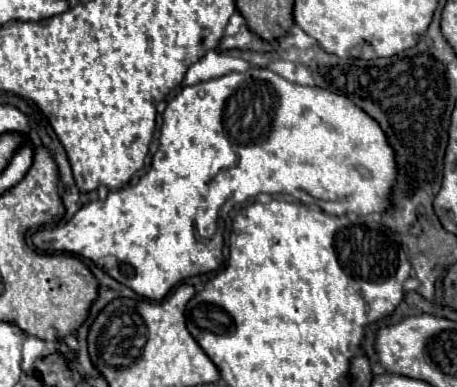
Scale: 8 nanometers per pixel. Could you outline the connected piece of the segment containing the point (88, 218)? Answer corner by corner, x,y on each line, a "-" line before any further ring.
250,68
246,72
230,72
226,76
200,82
194,86
186,86
180,90
176,98
172,98
162,114
162,126
160,126
160,146
152,156
150,170
134,184
128,188
122,188
118,192
110,192
106,200
96,200
86,206
82,206
74,218
64,225
54,228
40,228
38,232
32,234
32,242
40,252
46,252
46,248
56,250
56,252
70,252
82,258
92,260
96,266
104,268
114,280
120,284
132,288
136,294
148,298
148,300
162,300
171,290
173,290
184,278
206,274
216,270
222,264
222,248
224,248
224,218
228,212
234,208
236,202
244,202
244,198
260,196
260,194
292,194
294,190
304,190
312,198
320,202
330,202
330,214
340,216
346,212
354,214
380,214
380,202
384,202
384,194
388,194
388,186
392,186
392,174
396,174
396,162
392,162
394,150
384,142
384,132
368,114
364,114
356,104
348,102
342,94
334,94
322,88
308,88
308,86
298,86
294,82
284,80
282,76
274,74
268,68

